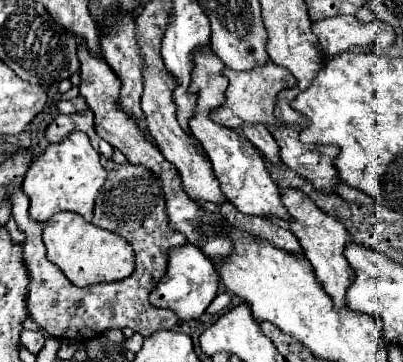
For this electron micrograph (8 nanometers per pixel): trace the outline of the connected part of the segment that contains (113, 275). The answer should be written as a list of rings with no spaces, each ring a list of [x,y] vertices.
[[[58,212],[44,226],[48,226],[44,228],[46,258],[56,264],[72,284],[90,286],[98,282],[116,282],[132,274],[134,252],[122,236],[100,230],[74,212]]]

